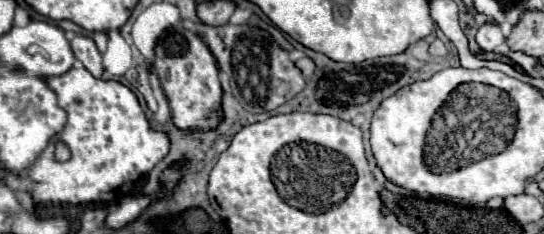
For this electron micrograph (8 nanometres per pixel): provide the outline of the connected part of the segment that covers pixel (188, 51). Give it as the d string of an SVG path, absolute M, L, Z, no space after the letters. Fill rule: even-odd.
M169 28L161 34L155 48L155 70L161 82L161 88L167 96L171 116L175 126L179 128L199 128L209 130L215 128L221 112L221 84L219 70L215 66L213 54L203 44L197 34L191 34L183 28Z

